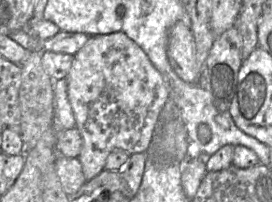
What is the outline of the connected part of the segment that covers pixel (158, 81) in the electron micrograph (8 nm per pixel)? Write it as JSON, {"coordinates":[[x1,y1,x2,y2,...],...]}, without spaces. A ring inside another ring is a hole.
{"coordinates":[[123,32,90,36,74,55,66,80,75,125,82,137,77,159,86,181,104,169,108,154,115,149,128,154,146,152,169,91,141,47]]}

